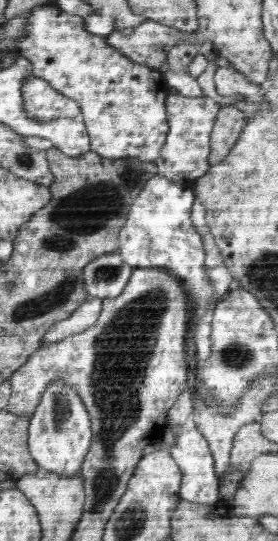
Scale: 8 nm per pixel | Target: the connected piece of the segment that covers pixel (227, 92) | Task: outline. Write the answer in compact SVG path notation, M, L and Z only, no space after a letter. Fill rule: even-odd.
M218 67L213 78L217 93L224 97L238 95L250 103L262 99L260 85L248 82L234 67Z

